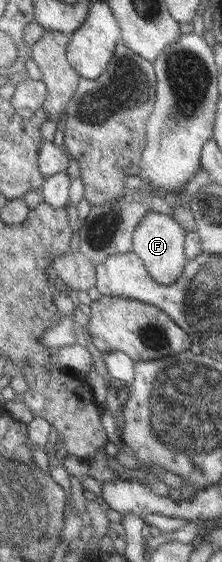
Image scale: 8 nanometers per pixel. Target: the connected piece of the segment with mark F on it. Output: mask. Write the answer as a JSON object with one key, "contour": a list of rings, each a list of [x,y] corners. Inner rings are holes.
{"contour":[[[147,213],[134,228],[130,252],[144,264],[145,270],[154,282],[168,286],[182,273],[184,267],[186,260],[183,252],[184,236],[184,229],[172,216]]]}

